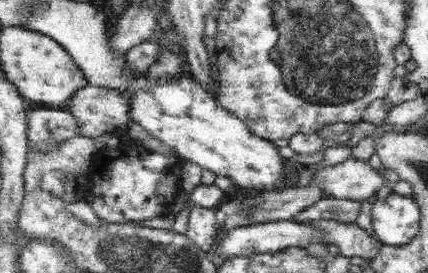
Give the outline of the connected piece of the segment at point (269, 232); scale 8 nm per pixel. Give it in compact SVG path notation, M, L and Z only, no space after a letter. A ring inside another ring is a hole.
M294 220L254 222L229 232L221 241L223 256L277 251L291 246L309 246L312 241L320 242L318 234L298 226Z

